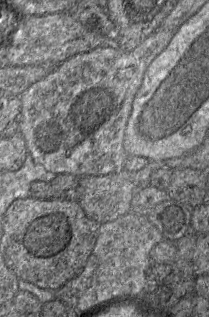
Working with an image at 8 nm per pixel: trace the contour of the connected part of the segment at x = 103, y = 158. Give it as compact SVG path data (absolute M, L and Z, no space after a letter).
M158 29L129 52L124 52L119 47L102 46L75 54L20 94L18 131L23 135L27 153L31 154L34 162L56 175L69 173L78 177L125 170L128 155L123 142L134 97L142 84L146 69L168 46L175 33L176 30Z

